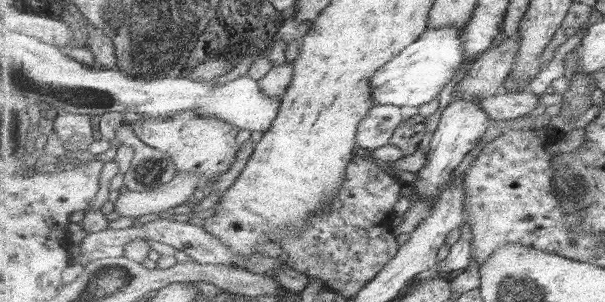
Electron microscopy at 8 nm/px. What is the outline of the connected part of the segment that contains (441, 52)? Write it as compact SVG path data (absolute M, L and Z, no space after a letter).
M442 27L442 29L428 29L418 42L410 45L392 61L378 69L376 74L370 78L372 85L372 101L374 105L396 105L396 107L419 107L424 103L430 103L440 89L444 89L452 77L458 73L466 61L462 32L465 27Z

